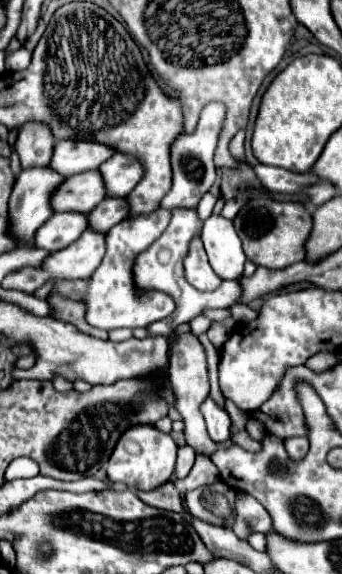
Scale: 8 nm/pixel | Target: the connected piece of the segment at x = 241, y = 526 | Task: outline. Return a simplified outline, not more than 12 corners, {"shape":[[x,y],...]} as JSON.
{"shape":[[236,493],[232,531],[268,533],[268,511],[248,493]]}

